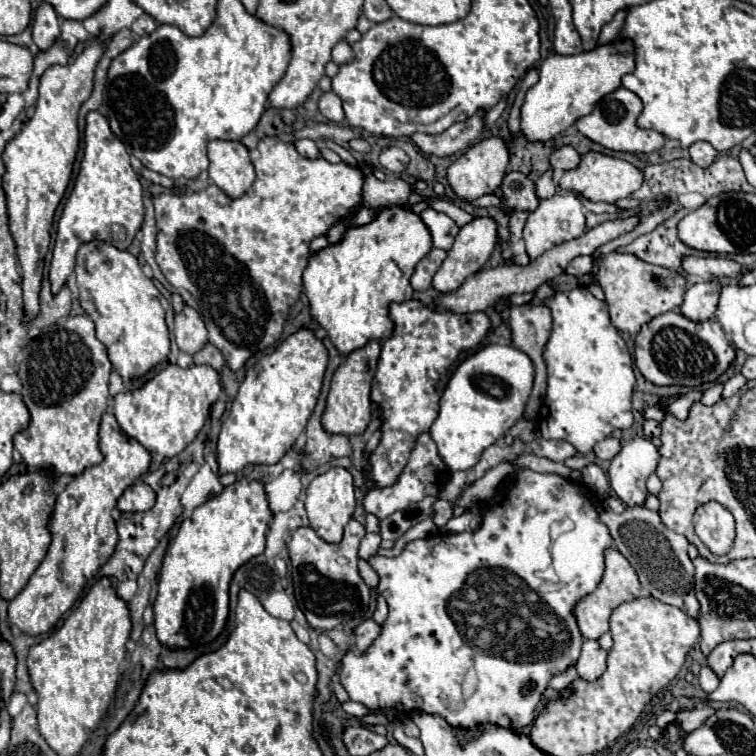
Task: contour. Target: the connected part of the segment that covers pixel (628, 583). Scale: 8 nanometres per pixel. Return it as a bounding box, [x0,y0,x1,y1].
[574,549,640,639]

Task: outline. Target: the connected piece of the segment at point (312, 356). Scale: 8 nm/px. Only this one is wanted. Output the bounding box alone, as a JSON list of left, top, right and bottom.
[216,329,328,475]

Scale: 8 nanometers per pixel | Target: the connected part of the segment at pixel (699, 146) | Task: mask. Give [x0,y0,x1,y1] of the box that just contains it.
[688,141,718,167]

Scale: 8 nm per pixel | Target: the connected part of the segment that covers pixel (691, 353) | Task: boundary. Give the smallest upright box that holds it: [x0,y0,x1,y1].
[634,311,736,387]

